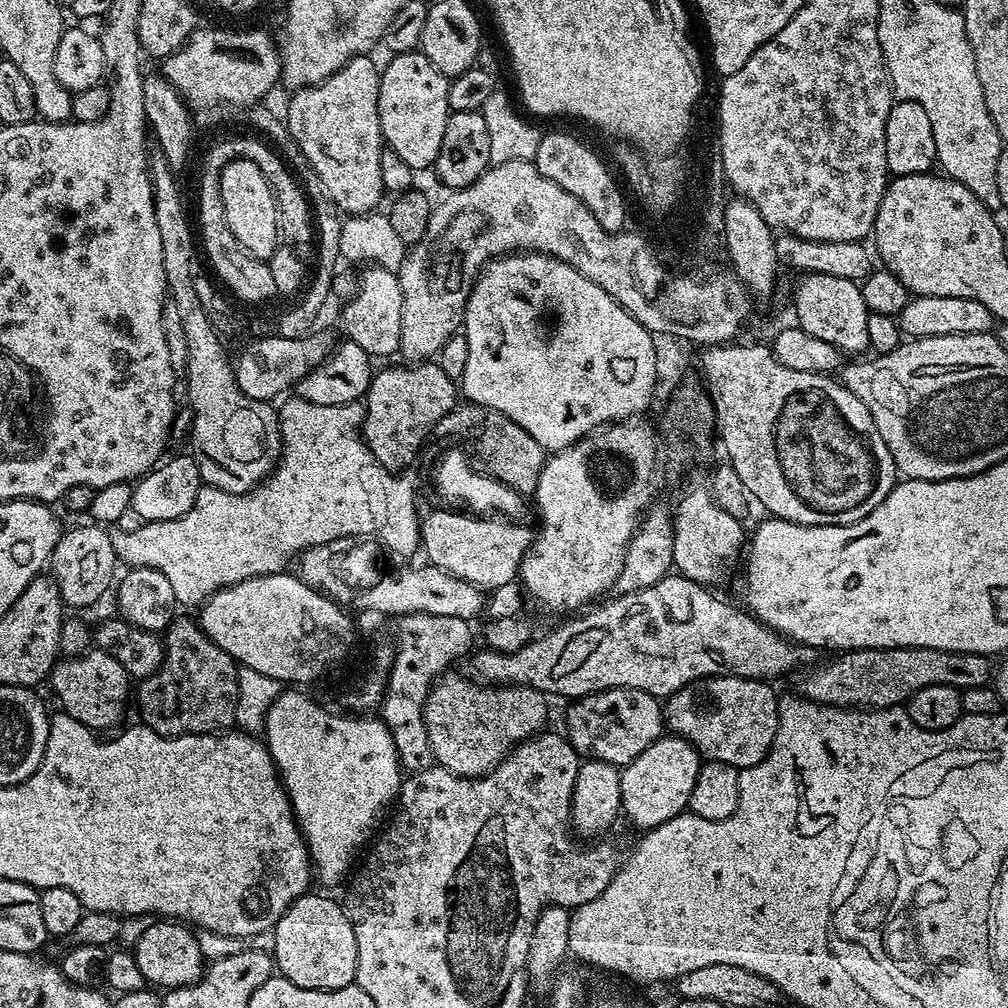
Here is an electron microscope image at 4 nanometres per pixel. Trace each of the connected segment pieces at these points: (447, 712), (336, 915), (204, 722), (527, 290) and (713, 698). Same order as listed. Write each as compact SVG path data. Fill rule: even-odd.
M445 671L435 679L424 706L426 732L434 761L439 767L459 776L484 776L491 772L517 744L531 740L545 731L548 720L549 697L538 689L523 684L511 686L481 686L459 671Z
M312 895L300 896L280 915L274 929L276 937L271 955L275 971L294 982L294 986L329 992L355 981L358 946L354 925L348 921L343 907L328 896Z
M173 619L163 633L164 660L160 669L139 681L140 716L139 719L150 730L163 736L189 736L210 732L219 734L235 725L235 706L238 703L239 674L236 661L226 654L216 643L200 629L195 619Z
M514 252L489 262L480 271L476 285L472 287L464 311L463 336L464 344L468 347L468 353L464 356L464 373L458 376L463 399L506 414L510 422L518 422L518 426L522 426L522 430L526 430L526 434L530 434L530 438L534 438L534 442L538 442L549 453L561 452L564 448L569 448L574 442L578 442L604 425L639 417L641 415L639 412L646 411L648 404L653 403L655 354L650 332L645 330L629 312L622 310L622 306L618 306L618 302L614 302L614 298L610 298L610 294L606 294L602 286L594 286L594 282L578 274L574 266L553 256L544 256L541 252Z
M701 676L699 680L692 680L667 697L664 708L667 731L694 745L704 760L726 762L737 770L754 766L768 752L780 725L778 692L770 685L763 680L747 680L741 676Z

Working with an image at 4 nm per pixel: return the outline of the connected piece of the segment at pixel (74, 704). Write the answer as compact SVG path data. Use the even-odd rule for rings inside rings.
M99 650L61 659L50 677L50 685L60 699L59 707L63 712L93 730L112 728L123 718L124 707L128 704L128 683L128 672L122 670L110 654Z

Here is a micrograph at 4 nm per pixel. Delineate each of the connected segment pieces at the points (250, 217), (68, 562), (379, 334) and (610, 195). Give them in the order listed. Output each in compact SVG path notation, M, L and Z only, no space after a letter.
M252 158L230 161L220 172L222 206L226 210L226 222L234 230L234 238L248 253L259 260L268 260L274 254L280 235L280 210L278 196L272 193L264 172Z
M95 522L87 523L81 528L72 528L69 532L67 529L61 535L50 561L50 575L56 581L65 605L72 610L84 610L80 608L98 603L103 598L104 591L113 587L114 577L117 575L118 561L109 529Z
M368 266L360 276L360 289L344 308L344 336L362 346L365 356L396 356L402 338L402 286L399 275L379 266Z
M545 131L538 142L538 154L534 163L542 178L550 178L550 182L558 182L558 186L562 186L566 194L574 194L574 198L578 198L578 202L582 202L586 210L590 210L594 218L602 222L606 231L614 233L625 227L621 185L614 179L609 165L600 161L600 156L594 149L587 148L568 132Z

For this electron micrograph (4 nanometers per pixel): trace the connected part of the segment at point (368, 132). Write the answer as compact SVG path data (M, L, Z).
M371 55L356 56L330 78L291 93L286 121L309 166L321 178L329 198L349 217L371 213L386 196L380 156L382 137L378 118L381 69Z

